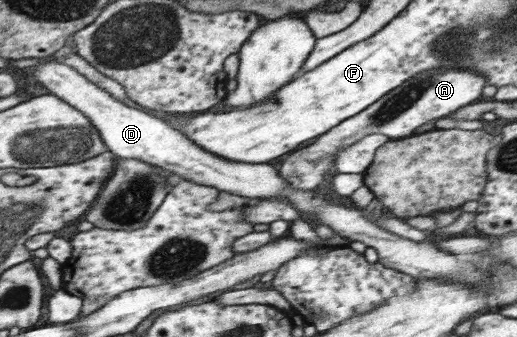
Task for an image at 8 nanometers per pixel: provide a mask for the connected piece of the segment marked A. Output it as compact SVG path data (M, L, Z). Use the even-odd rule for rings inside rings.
M427 69L421 73L417 73L413 78L402 82L395 92L381 97L372 104L369 108L363 109L362 113L355 114L354 117L347 118L342 124L335 126L329 132L322 134L321 137L315 138L315 141L309 145L301 148L301 150L293 151L291 155L286 156L284 162L279 166L279 176L285 180L285 184L293 190L313 190L317 184L323 182L323 176L329 172L331 162L337 158L340 152L346 146L349 146L355 141L361 140L370 134L380 133L385 138L403 138L403 136L411 136L411 130L429 123L431 120L435 121L443 117L448 117L449 114L454 113L457 109L474 103L476 99L481 96L481 90L486 86L485 77L481 73L469 71L469 69Z

